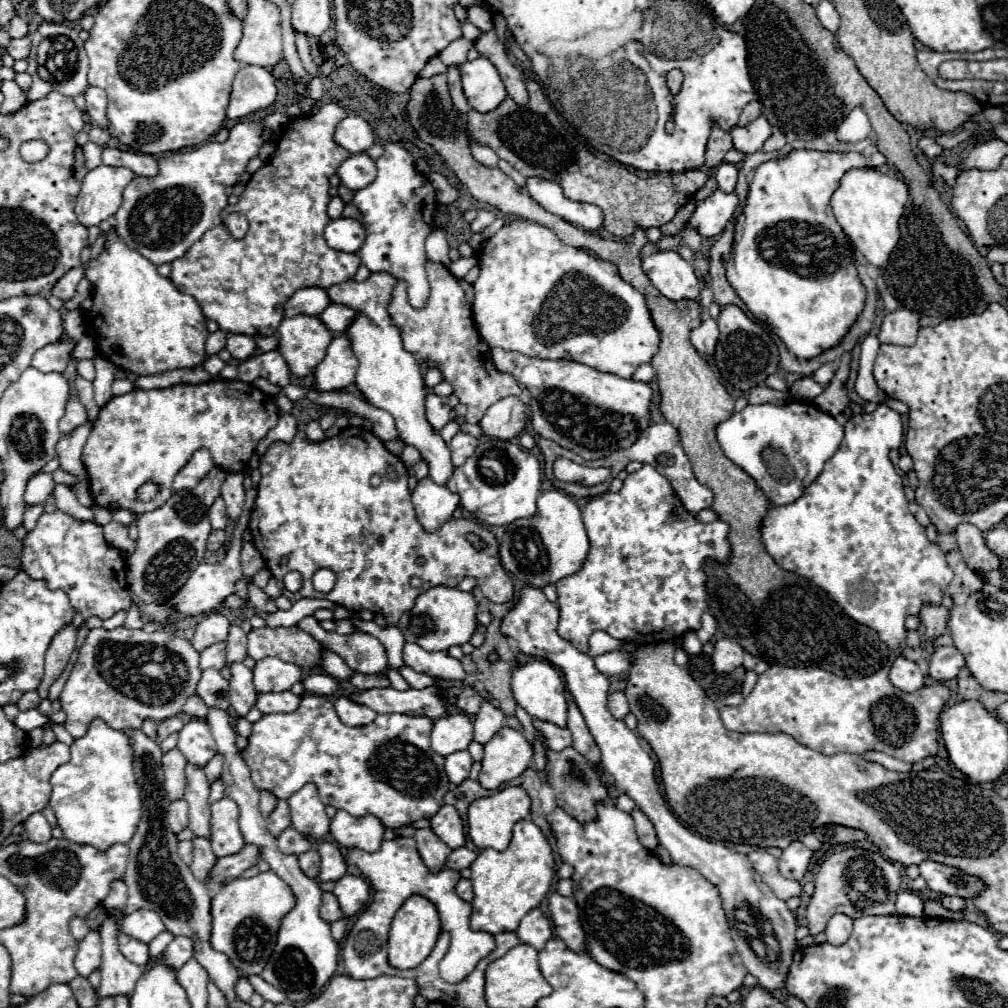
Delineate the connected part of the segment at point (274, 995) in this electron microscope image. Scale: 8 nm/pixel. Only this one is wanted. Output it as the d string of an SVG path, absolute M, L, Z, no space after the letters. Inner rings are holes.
M250 975L248 981L252 983L252 987L254 987L266 1001L272 1001L274 1005L280 1005L280 1003L286 1001L284 993L280 993L278 989L272 989L272 985L268 985L264 979L260 979L260 977L256 977L256 975Z

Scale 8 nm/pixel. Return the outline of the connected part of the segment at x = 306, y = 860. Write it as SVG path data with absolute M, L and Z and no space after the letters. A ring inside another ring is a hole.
M310 849L310 851L302 853L302 855L298 855L298 865L300 865L300 869L304 871L306 877L314 879L318 875L318 871L320 871L320 855L318 855L318 851Z

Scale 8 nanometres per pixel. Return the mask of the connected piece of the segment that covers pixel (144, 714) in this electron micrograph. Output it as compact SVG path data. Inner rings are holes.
M90 629L84 645L78 649L76 663L70 671L70 677L60 693L60 705L66 713L64 727L72 737L82 737L88 731L92 719L102 717L114 729L136 729L138 719L154 719L164 721L174 717L182 711L188 697L194 695L196 685L200 681L200 667L198 667L198 651L192 647L190 641L178 637L170 631L154 631L148 633L144 629Z

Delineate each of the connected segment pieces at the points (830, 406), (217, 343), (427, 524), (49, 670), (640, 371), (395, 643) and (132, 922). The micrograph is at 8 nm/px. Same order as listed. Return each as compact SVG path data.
M844 353L842 359L838 361L838 371L834 375L834 379L826 385L824 393L820 397L814 399L814 405L830 415L838 415L838 413L844 413L850 405L848 401L848 395L846 395L846 379L848 379L848 365L850 365L850 353Z
M222 329L210 333L210 337L208 337L208 341L206 341L208 357L210 357L210 355L216 355L220 349L224 349L224 345L226 345L226 333L224 333Z
M430 477L418 481L418 487L412 493L412 503L418 515L418 521L424 529L440 529L454 513L460 503L460 497L444 485L436 485Z
M74 623L64 625L64 629L60 629L60 631L54 635L54 639L52 639L48 651L46 651L46 673L44 673L42 683L40 683L38 689L36 689L36 693L38 693L42 699L48 697L50 685L58 679L58 675L60 675L60 673L64 671L64 667L68 665L70 655L72 655L74 649L76 649L76 639L78 639L78 631L76 631L76 625L74 625Z
M644 363L644 365L640 365L638 369L636 369L636 373L632 375L632 379L634 381L642 381L642 383L650 383L652 379L654 379L654 369L652 369L652 365L650 363Z
M352 619L360 631L366 631L370 635L374 635L376 639L380 639L380 643L386 647L386 653L388 653L388 669L400 669L404 665L402 661L402 647L404 647L404 635L400 633L400 629L396 625L386 625L386 627L380 627L376 625L374 621L358 621L358 619Z
M150 909L134 911L132 915L124 919L124 925L122 925L122 933L126 933L132 939L144 941L144 943L150 943L162 931L164 931L164 923L160 915Z

